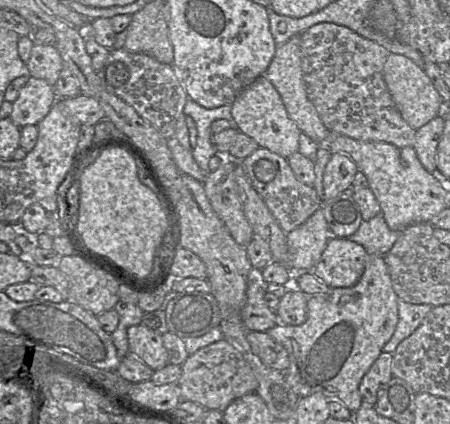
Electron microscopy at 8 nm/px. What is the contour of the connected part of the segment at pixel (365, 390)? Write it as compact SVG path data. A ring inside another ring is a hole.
M381 352L376 361L363 376L359 384L359 392L362 402L375 405L379 389L387 384L392 375L393 355L391 353Z

